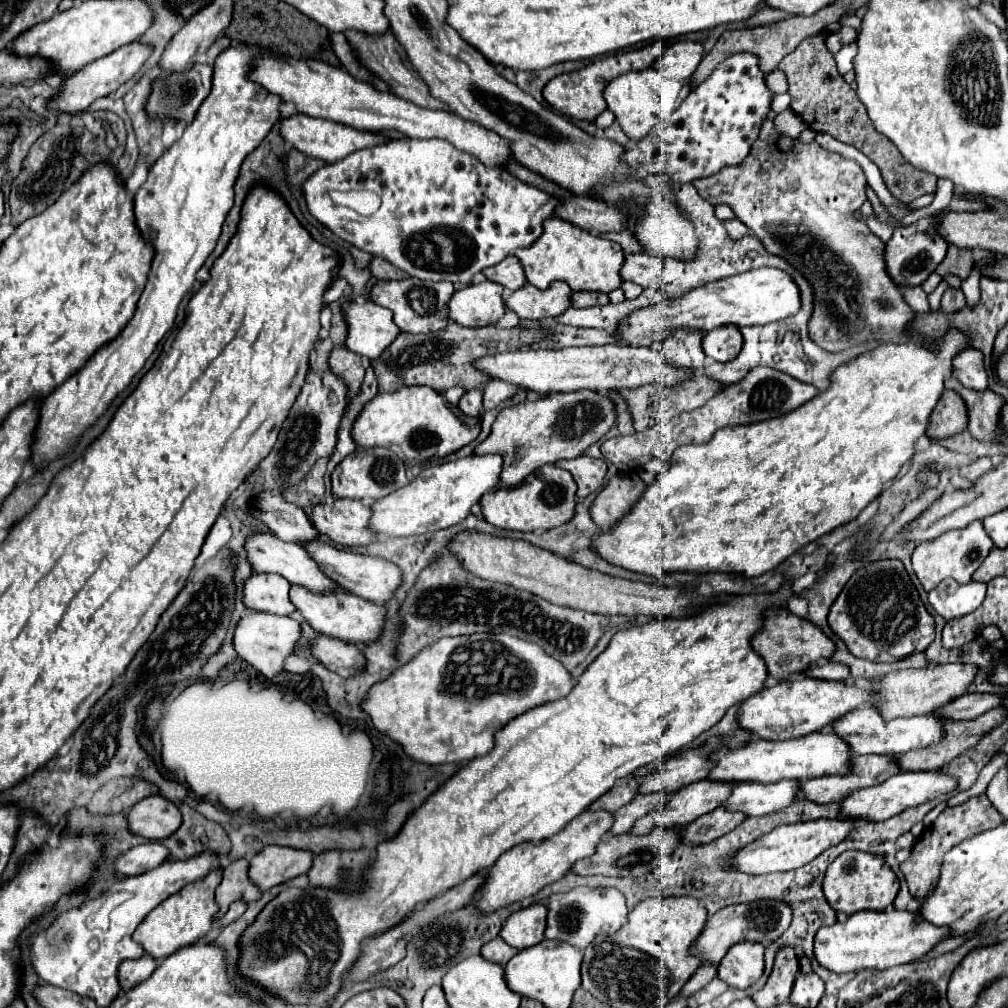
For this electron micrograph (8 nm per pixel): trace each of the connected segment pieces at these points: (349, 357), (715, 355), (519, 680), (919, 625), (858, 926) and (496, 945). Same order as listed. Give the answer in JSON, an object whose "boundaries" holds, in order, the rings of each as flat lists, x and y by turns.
{"boundaries":[[[335,349,329,357,329,365,331,365,331,371,335,371,335,375,345,379,345,383,349,385,347,399,351,399,359,391,361,379,365,375,363,359,355,353,351,353,349,349]],[[715,327,715,331,707,331,703,335,703,351,707,357,715,361,731,361,741,351,741,331,739,327]],[[475,633,463,637,439,639,431,647,415,655,407,665,399,667,385,681,371,687,363,709,371,715,373,725,403,745,405,753,427,765,467,763,487,755,495,747,495,733,517,715,527,713,547,701,557,701,575,687,571,673,539,645,527,643,507,633]],[[879,559,857,569,831,605,827,621,855,657,869,661,893,663,915,651,925,651,935,639,935,621,899,559]],[[859,911,845,923,821,927,815,935,817,961,835,973,861,969,889,969,923,959,937,943,947,939,947,927,935,927,917,911]],[[501,937,491,939,491,941,485,943,483,949,481,949,481,957,487,959,487,961,493,961,493,963,497,963,497,965,505,965,515,953,517,953,517,949,513,949,511,945,507,945]]]}

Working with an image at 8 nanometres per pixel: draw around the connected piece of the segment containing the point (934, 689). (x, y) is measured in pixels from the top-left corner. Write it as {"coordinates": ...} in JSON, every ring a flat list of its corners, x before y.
{"coordinates":[[933,663,925,669,891,671,889,675,881,677,881,687,877,689,875,705,879,707,879,711,885,719,925,715,925,713,937,711,939,707,945,707,953,699,965,695,977,677,977,671,979,671,977,665,961,665,961,663,951,663,951,665]]}

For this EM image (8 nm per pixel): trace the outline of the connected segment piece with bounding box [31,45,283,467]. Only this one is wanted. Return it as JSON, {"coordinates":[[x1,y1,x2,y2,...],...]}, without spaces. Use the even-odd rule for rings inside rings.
{"coordinates":[[259,45,227,47,215,61,213,89,195,113,193,123,189,123,183,137,165,149,151,165,147,181,135,195,137,227,155,245,149,281,125,329,111,343,97,349,75,375,43,401,31,457,37,467,71,451,77,437,93,425,107,405,131,383,133,375,145,365,157,343,171,329,183,295,195,283,195,273,215,249,221,235,221,225,233,205,233,183,243,159,281,119,279,105,283,101,269,91,259,91,259,85,249,79,255,61,265,57,281,59,277,51]]}

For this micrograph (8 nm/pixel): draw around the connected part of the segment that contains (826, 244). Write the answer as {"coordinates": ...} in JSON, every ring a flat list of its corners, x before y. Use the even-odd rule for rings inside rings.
{"coordinates":[[773,121,763,123,759,139,741,165,727,167,713,177,693,183,699,195,711,205,727,203,737,219,763,241,767,251,785,257,811,281,815,289,815,311,809,321,809,337,827,351,843,351,871,341,873,337,879,341,903,343,907,339,901,333,913,319,913,309,903,301,897,285,887,275,885,243,875,237,867,225,849,219,849,213,867,201,865,183,863,169,855,161,825,151,815,141,799,143,787,135,779,135,773,129]]}

